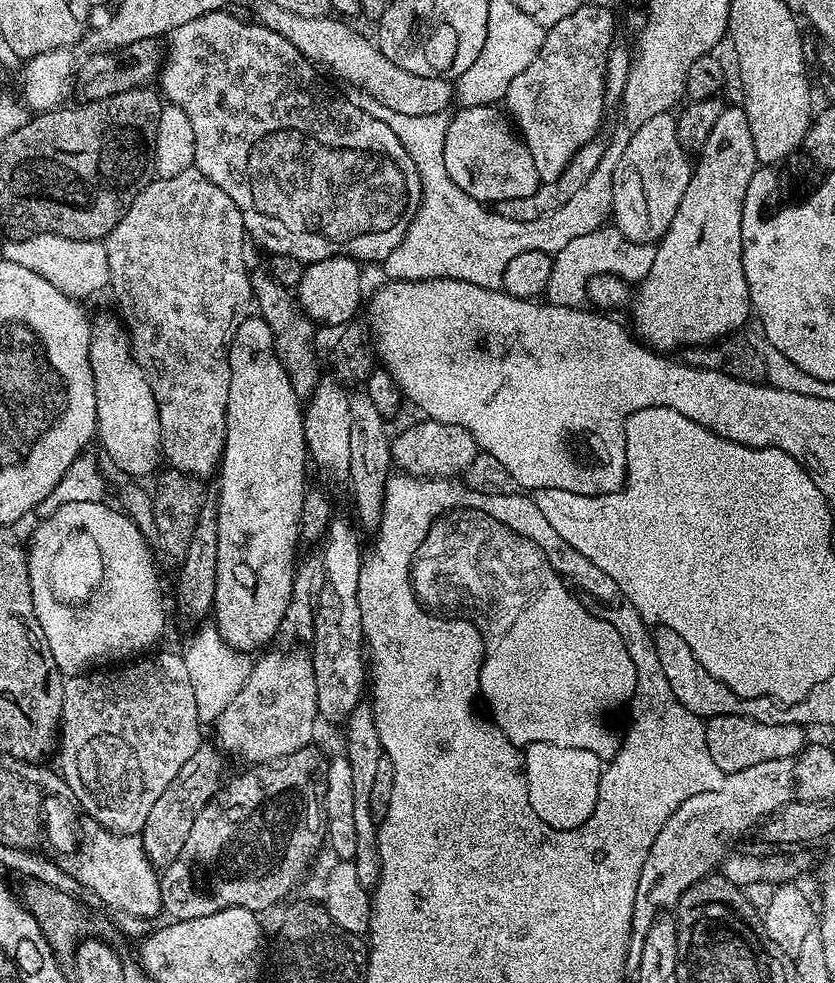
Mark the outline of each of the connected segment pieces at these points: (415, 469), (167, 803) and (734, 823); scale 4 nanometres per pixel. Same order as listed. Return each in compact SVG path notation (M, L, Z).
M421 419L421 424L412 424L405 432L400 432L391 437L392 463L401 473L421 478L460 478L476 458L478 449L474 438L460 426L450 426L446 422Z
M201 743L200 748L194 750L194 758L190 758L190 762L182 766L178 778L174 778L174 782L170 782L170 786L162 790L162 798L158 798L158 802L154 802L154 807L150 809L150 814L146 814L142 839L144 848L157 869L167 869L168 865L178 858L178 854L182 854L182 846L186 846L186 838L190 838L194 820L217 795L221 787L220 775L224 772L223 758L225 759L221 749L215 743Z
M775 760L774 762L758 762L758 766L749 766L746 770L729 772L720 787L714 790L702 790L702 794L694 794L686 798L670 814L666 826L658 830L658 838L654 838L654 846L650 846L650 854L646 854L646 862L642 862L642 874L638 874L638 894L634 894L634 914L632 915L632 937L628 942L628 963L636 966L640 963L642 942L646 942L646 934L650 926L661 915L663 908L671 909L680 899L681 892L702 877L709 875L712 868L723 861L729 851L728 843L744 836L756 823L775 817L785 804L791 804L796 791L796 766L792 760Z

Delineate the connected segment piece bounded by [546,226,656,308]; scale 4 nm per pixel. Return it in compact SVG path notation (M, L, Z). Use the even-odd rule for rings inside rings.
M605 226L582 238L573 238L552 256L552 269L546 300L567 308L584 308L588 300L588 283L595 276L617 276L629 286L639 285L654 266L656 244L630 242L615 226Z

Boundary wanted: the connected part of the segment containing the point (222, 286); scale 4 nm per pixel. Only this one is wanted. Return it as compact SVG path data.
M193 166L182 170L174 178L156 178L152 183L140 191L138 198L126 210L126 214L114 226L114 230L103 241L106 254L110 262L108 283L110 292L116 295L120 303L118 315L128 330L132 342L132 357L142 366L142 374L146 374L146 382L150 382L150 390L154 390L154 402L158 406L158 420L161 422L161 446L163 459L179 472L191 476L207 478L215 477L224 459L224 439L226 438L226 418L228 417L228 399L230 398L230 362L228 361L228 348L232 345L234 334L238 326L253 311L252 278L250 268L244 265L244 226L243 214L234 206L230 194L226 194L210 178L206 178Z

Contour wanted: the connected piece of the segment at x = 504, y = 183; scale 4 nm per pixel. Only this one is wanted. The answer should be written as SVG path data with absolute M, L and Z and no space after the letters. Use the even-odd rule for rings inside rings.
M479 104L454 112L451 113L452 121L447 121L446 142L443 144L446 171L449 172L450 178L454 178L454 182L458 182L458 186L462 186L462 190L466 190L466 194L470 194L470 198L485 206L495 206L503 199L529 197L540 188L534 158L530 158L530 150L525 146L519 131L513 127L509 117L501 109L500 113L492 104Z

